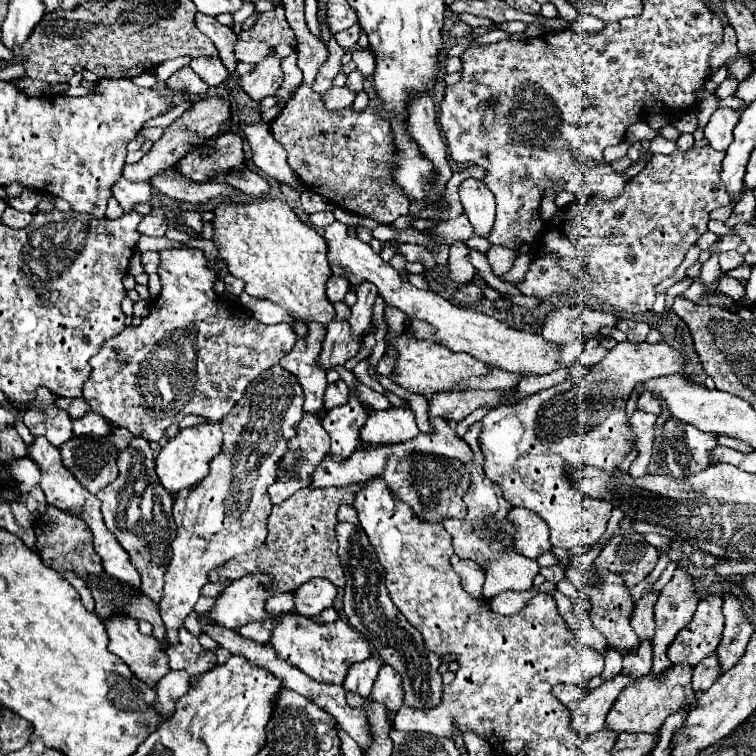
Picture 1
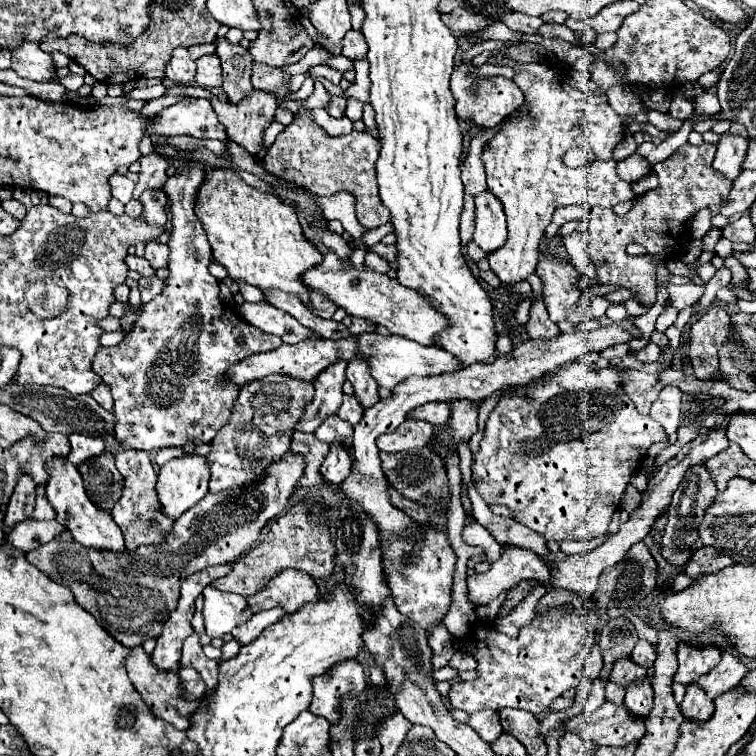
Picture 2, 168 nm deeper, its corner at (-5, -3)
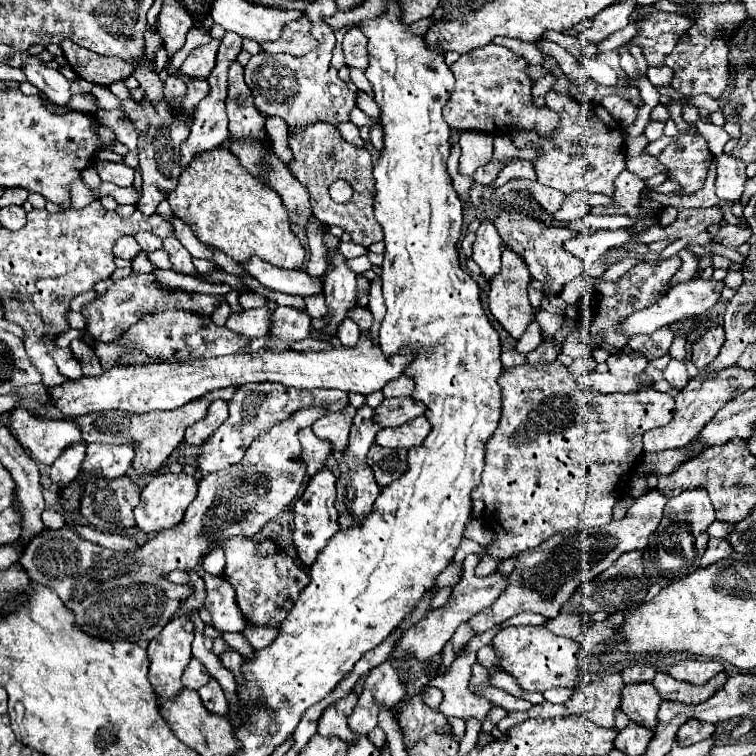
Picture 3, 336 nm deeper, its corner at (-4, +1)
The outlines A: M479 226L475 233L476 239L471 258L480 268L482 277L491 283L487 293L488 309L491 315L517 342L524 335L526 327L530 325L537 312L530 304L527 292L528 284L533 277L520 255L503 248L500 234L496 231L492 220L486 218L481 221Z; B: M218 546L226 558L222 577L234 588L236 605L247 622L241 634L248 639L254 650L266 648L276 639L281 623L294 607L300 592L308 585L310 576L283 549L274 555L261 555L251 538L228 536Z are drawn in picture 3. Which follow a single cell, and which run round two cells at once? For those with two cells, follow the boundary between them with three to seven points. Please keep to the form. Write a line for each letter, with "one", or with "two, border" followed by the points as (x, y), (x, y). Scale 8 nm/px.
A: two, border (503, 248), (500, 255), (500, 270), (490, 282)
B: two, border (247, 624), (249, 622), (262, 623), (277, 630)

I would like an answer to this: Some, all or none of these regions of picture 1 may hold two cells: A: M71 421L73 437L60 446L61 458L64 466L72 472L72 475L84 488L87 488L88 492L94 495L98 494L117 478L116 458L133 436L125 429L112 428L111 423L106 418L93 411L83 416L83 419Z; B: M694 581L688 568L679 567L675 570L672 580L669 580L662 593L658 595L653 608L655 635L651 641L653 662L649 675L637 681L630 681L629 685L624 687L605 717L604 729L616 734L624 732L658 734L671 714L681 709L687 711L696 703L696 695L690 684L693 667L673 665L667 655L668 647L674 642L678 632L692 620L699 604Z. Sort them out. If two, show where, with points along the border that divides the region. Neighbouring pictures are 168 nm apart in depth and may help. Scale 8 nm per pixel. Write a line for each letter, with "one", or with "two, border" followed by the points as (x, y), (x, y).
A: two, border (113, 428), (108, 434), (97, 437), (87, 435), (76, 435), (73, 437)
B: two, border (673, 665), (657, 678), (651, 674), (649, 675)

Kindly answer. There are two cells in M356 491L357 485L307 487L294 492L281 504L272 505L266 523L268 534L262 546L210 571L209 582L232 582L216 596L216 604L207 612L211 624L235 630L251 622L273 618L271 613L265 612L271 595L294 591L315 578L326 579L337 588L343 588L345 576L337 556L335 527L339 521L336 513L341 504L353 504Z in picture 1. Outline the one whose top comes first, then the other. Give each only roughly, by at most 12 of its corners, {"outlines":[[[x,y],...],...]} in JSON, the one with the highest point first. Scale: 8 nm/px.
{"outlines":[[[357,485],[272,505],[262,546],[209,582],[271,577],[271,595],[315,578],[343,588],[336,513]],[[247,575],[216,596],[211,624],[235,630],[273,618],[271,577]]]}

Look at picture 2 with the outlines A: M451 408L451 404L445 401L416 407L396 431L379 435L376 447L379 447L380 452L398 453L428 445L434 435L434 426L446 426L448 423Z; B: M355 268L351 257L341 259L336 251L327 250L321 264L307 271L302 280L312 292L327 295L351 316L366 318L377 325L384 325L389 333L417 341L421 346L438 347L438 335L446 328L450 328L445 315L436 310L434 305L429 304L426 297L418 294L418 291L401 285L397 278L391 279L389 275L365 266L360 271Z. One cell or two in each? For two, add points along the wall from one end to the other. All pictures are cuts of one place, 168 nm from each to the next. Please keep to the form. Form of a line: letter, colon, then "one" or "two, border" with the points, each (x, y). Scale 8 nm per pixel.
A: two, border (407, 419), (427, 420), (433, 426)
B: one

